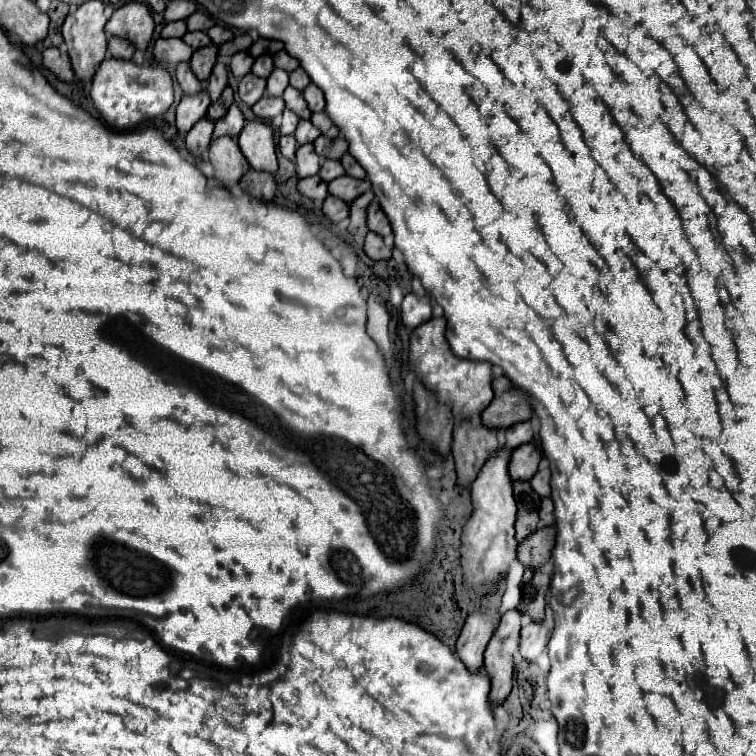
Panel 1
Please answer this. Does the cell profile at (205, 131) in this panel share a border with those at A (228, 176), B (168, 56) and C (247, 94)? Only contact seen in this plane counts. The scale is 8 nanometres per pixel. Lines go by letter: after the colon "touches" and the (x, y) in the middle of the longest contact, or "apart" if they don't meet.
A: touches (208, 147)
B: apart
C: apart

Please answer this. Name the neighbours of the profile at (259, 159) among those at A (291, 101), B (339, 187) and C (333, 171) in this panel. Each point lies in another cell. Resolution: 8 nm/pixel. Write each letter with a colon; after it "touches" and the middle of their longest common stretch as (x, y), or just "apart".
A: apart
B: apart
C: apart

